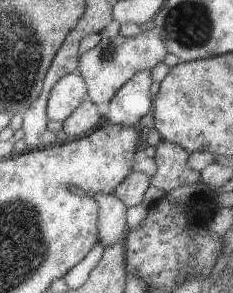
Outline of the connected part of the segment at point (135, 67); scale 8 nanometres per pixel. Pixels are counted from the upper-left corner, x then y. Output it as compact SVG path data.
M155 30L144 31L134 37L117 34L110 39L103 38L80 56L79 69L88 82L88 98L97 104L110 103L134 74L153 70L155 66L163 63L169 53L161 35Z

